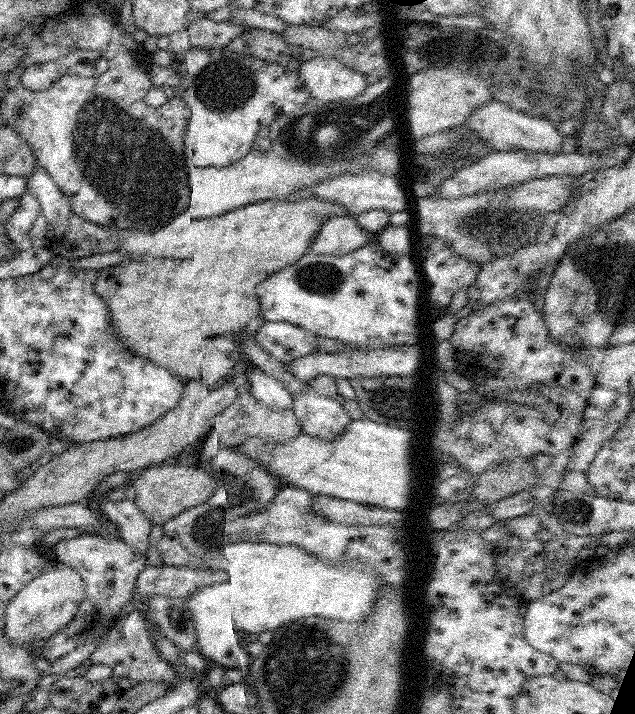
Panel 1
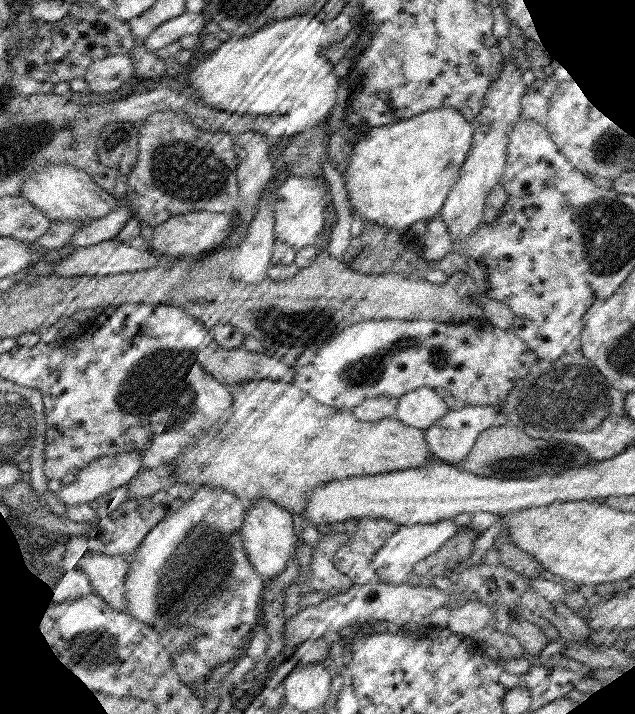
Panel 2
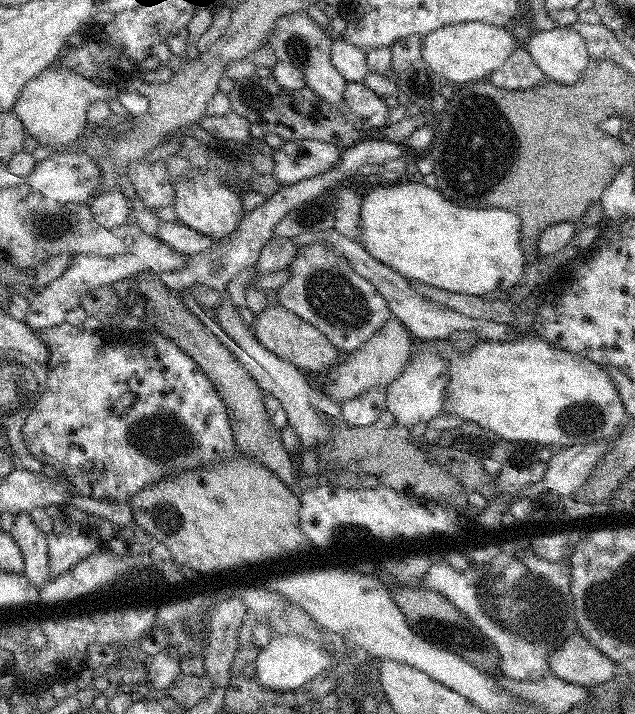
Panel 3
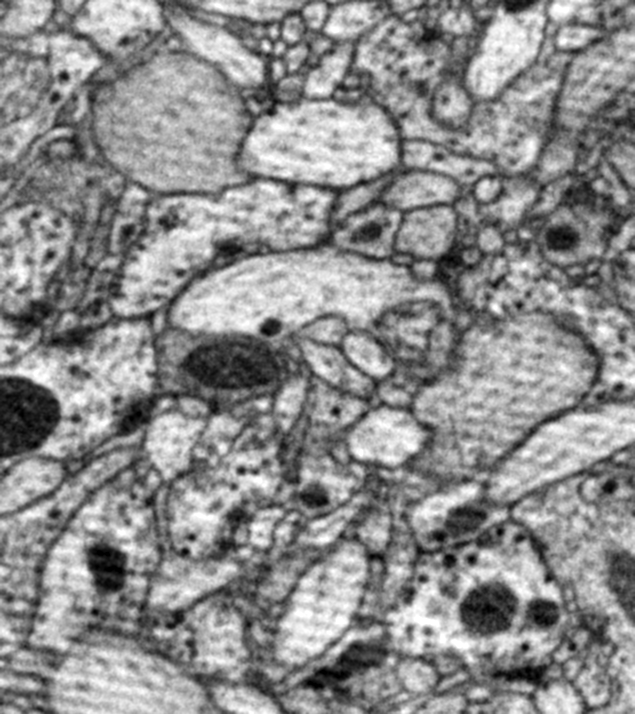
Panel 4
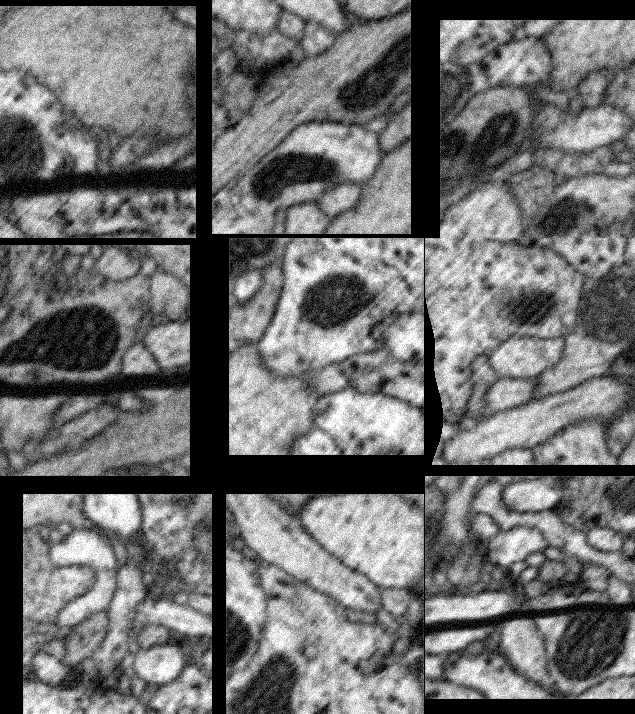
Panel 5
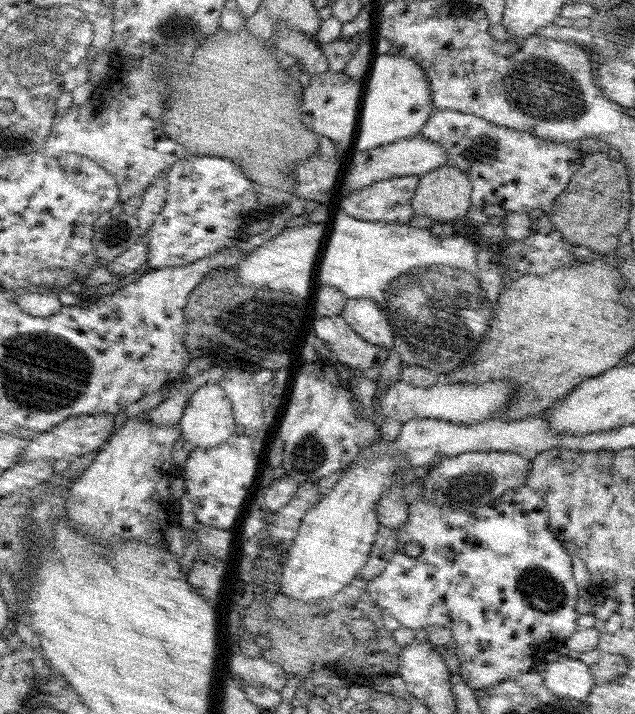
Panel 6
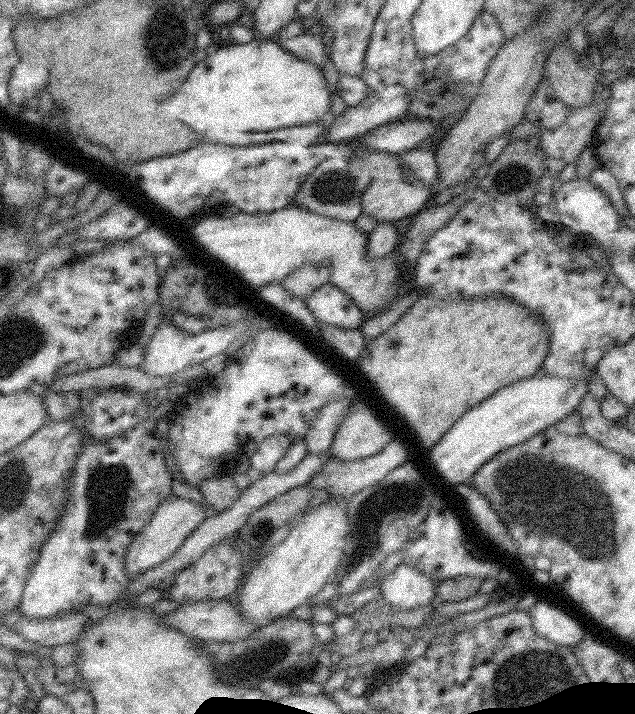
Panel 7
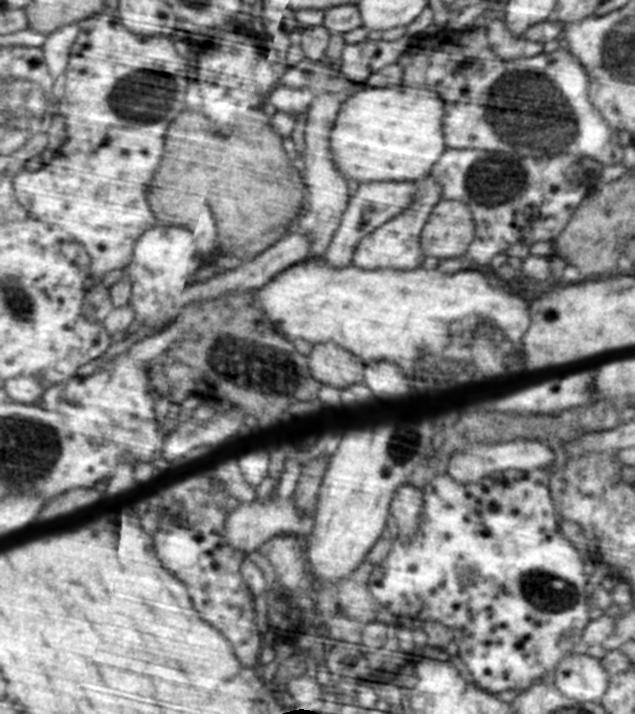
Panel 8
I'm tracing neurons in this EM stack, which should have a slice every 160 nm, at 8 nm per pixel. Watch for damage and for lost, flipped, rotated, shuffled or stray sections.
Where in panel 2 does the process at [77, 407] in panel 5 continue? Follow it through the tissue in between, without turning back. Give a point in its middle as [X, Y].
[109, 227]

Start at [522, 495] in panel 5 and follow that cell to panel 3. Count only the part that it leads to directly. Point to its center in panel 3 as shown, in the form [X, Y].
[364, 102]

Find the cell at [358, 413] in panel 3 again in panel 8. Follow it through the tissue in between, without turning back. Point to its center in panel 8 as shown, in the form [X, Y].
[385, 381]

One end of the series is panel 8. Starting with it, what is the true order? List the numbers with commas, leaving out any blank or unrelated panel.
8, 6, 4, 7, 1, 3, 2, 5

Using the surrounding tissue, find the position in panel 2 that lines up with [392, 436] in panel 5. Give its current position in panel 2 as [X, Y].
[194, 541]

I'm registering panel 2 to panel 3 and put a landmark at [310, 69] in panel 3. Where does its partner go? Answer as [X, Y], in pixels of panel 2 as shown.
[51, 4]

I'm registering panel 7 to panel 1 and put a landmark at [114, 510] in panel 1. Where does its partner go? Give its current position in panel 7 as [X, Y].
[403, 150]

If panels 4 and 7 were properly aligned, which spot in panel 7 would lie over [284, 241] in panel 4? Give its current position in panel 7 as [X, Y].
[256, 201]

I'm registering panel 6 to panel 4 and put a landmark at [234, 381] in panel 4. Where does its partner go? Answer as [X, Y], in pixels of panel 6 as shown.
[269, 348]

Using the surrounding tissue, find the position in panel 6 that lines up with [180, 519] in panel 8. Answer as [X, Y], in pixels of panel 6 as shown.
[215, 526]

